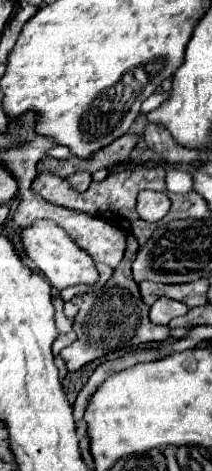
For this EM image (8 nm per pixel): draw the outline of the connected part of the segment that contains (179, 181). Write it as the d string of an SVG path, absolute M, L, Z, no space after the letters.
M170 167L166 171L164 183L166 183L166 189L172 193L190 193L192 191L192 175L184 169Z

